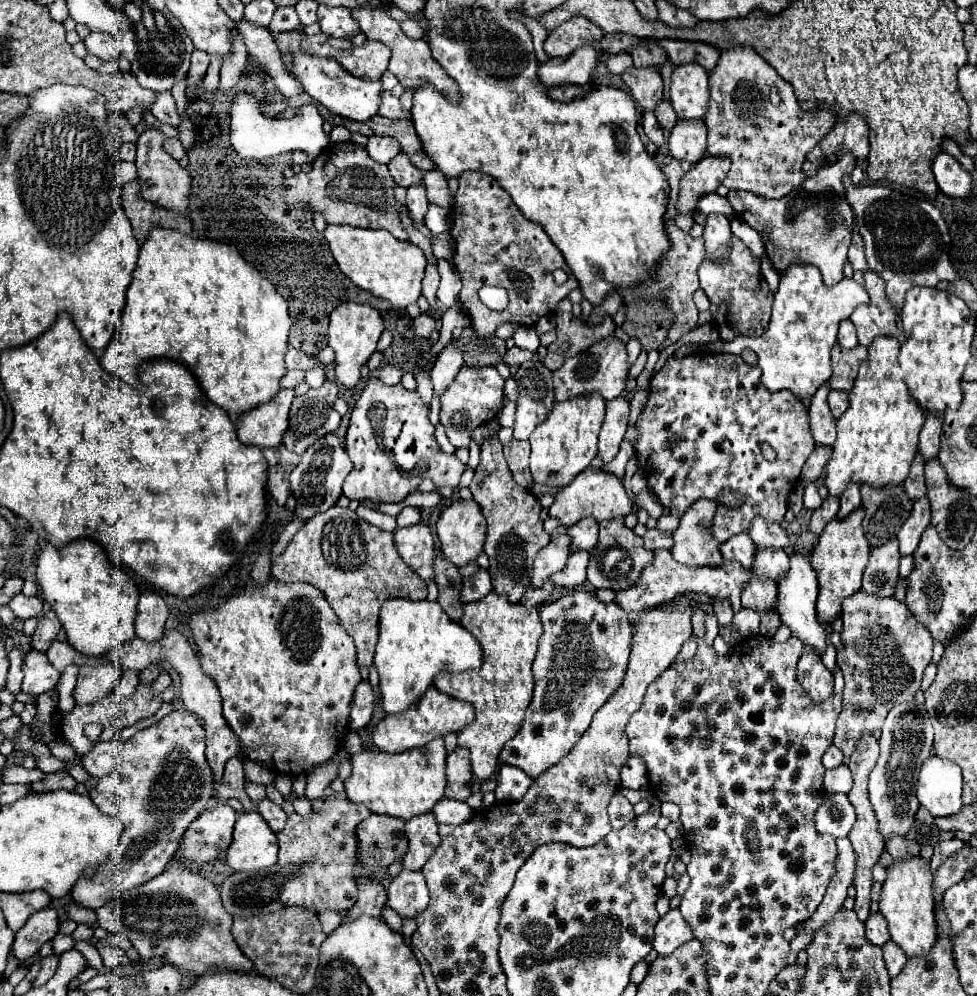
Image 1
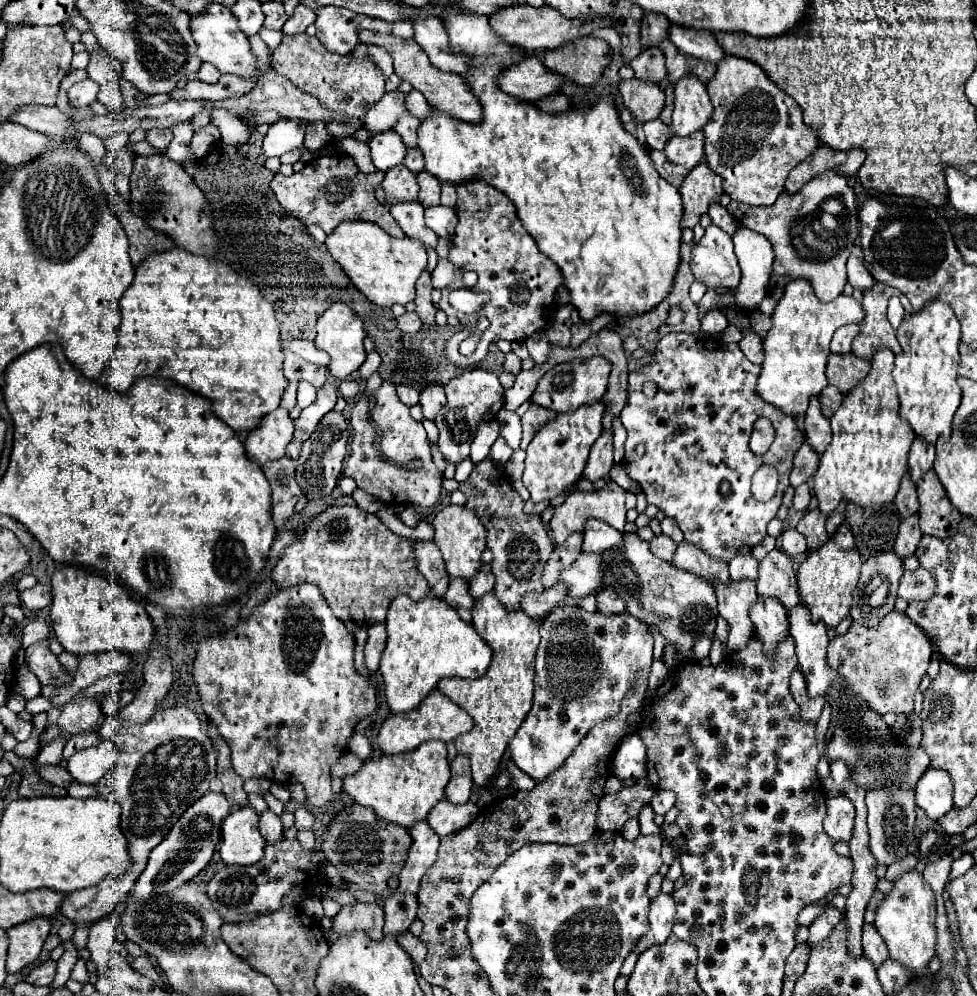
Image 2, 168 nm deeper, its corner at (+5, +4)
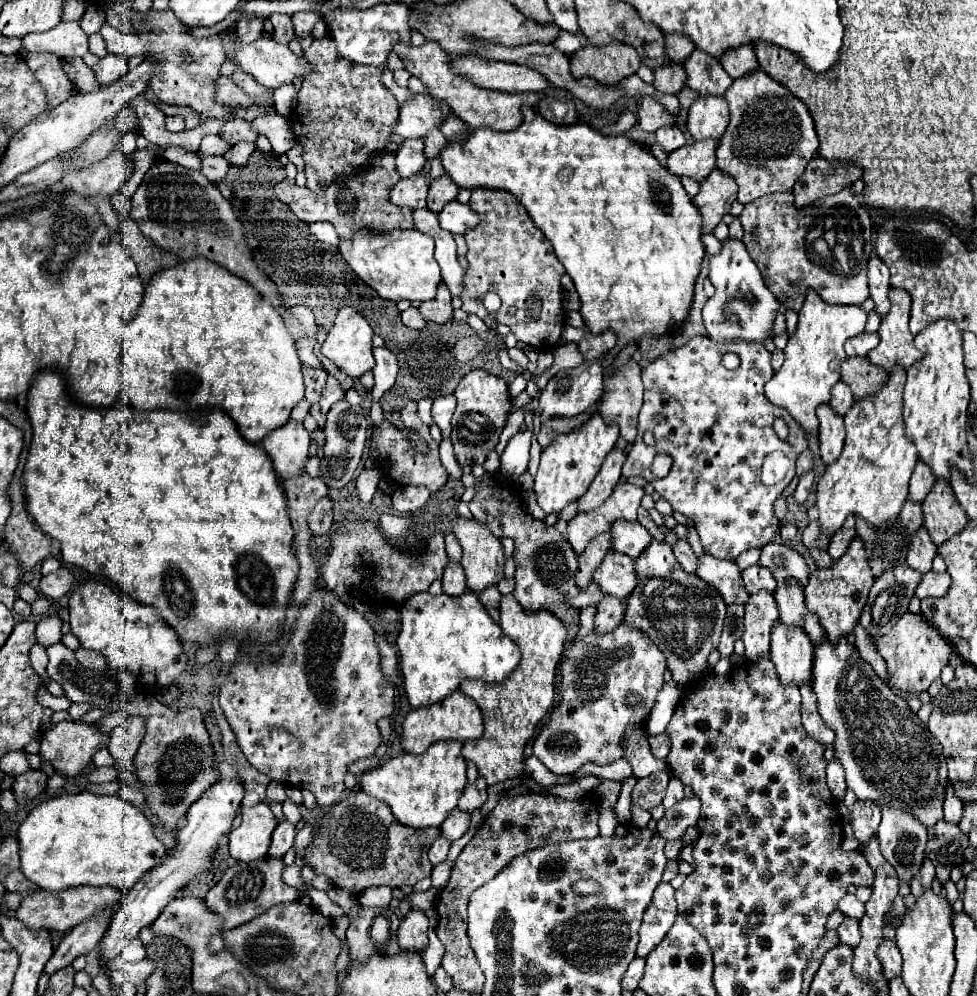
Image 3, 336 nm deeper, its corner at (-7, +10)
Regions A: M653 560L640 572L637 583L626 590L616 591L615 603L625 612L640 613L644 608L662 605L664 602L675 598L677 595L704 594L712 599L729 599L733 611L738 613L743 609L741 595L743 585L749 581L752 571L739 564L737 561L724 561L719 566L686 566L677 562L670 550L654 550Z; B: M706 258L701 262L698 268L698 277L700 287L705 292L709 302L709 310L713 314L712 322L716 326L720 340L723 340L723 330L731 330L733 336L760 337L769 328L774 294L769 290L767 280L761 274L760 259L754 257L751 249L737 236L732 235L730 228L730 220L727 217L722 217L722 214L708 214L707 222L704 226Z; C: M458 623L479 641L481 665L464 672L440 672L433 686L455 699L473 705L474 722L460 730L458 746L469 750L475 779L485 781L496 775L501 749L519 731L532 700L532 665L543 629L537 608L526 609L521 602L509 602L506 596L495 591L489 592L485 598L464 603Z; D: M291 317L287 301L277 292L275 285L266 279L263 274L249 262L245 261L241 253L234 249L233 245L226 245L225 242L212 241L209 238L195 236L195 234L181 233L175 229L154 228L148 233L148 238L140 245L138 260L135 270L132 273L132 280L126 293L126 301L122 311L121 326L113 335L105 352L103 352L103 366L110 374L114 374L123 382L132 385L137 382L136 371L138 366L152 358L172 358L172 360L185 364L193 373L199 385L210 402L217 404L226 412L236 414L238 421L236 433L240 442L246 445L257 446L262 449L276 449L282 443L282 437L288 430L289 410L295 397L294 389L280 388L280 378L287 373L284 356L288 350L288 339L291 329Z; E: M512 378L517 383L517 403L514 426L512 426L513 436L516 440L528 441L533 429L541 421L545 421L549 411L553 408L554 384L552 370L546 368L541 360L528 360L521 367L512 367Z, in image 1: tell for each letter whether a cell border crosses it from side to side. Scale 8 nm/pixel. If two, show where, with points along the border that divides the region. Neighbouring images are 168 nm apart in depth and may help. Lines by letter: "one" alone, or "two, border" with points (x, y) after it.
A: one
B: two, border (732, 235), (727, 248), (727, 257), (724, 260), (706, 258)
C: one
D: two, border (280, 388), (271, 399), (257, 403), (238, 417)
E: one

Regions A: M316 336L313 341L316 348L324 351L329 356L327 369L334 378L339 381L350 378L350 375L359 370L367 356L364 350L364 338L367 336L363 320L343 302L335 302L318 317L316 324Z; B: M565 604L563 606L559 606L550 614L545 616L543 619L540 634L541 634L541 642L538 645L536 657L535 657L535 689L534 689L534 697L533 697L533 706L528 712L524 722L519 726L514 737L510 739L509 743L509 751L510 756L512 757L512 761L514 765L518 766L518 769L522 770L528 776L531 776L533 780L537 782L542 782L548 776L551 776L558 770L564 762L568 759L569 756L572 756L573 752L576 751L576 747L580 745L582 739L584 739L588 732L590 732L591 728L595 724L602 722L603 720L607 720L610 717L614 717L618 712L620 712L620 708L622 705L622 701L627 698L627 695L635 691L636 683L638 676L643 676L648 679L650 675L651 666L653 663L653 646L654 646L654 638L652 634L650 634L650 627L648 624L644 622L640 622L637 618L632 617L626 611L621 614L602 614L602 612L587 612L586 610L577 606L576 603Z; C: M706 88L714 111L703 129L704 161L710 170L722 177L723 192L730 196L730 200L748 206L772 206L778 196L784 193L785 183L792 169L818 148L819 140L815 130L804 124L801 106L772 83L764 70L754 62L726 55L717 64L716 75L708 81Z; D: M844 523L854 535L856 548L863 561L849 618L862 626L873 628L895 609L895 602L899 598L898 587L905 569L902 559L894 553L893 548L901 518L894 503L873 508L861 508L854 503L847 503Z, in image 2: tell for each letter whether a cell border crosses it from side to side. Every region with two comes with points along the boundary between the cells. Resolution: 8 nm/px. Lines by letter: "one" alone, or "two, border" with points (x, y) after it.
A: one
B: one
C: one
D: two, border (892, 551), (880, 551), (863, 561)

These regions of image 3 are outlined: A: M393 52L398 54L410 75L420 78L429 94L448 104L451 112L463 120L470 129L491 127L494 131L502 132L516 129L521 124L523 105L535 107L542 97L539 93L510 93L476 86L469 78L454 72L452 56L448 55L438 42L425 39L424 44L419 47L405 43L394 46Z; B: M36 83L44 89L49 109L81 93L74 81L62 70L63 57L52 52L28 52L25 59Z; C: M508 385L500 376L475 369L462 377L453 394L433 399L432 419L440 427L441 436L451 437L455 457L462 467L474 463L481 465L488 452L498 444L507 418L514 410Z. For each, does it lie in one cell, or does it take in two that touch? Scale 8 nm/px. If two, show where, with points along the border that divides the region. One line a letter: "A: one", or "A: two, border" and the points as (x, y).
A: one
B: one
C: two, border (453, 394), (456, 404), (450, 418), (451, 436)

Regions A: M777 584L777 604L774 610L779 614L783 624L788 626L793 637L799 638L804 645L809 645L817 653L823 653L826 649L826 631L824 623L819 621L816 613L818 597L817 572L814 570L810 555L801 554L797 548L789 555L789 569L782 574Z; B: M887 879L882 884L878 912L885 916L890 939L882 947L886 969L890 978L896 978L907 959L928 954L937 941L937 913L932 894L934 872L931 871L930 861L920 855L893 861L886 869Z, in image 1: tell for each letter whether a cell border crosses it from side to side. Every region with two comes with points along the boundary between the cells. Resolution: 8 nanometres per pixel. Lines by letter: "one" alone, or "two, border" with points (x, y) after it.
A: one
B: two, border (889, 939), (899, 946), (908, 958)

